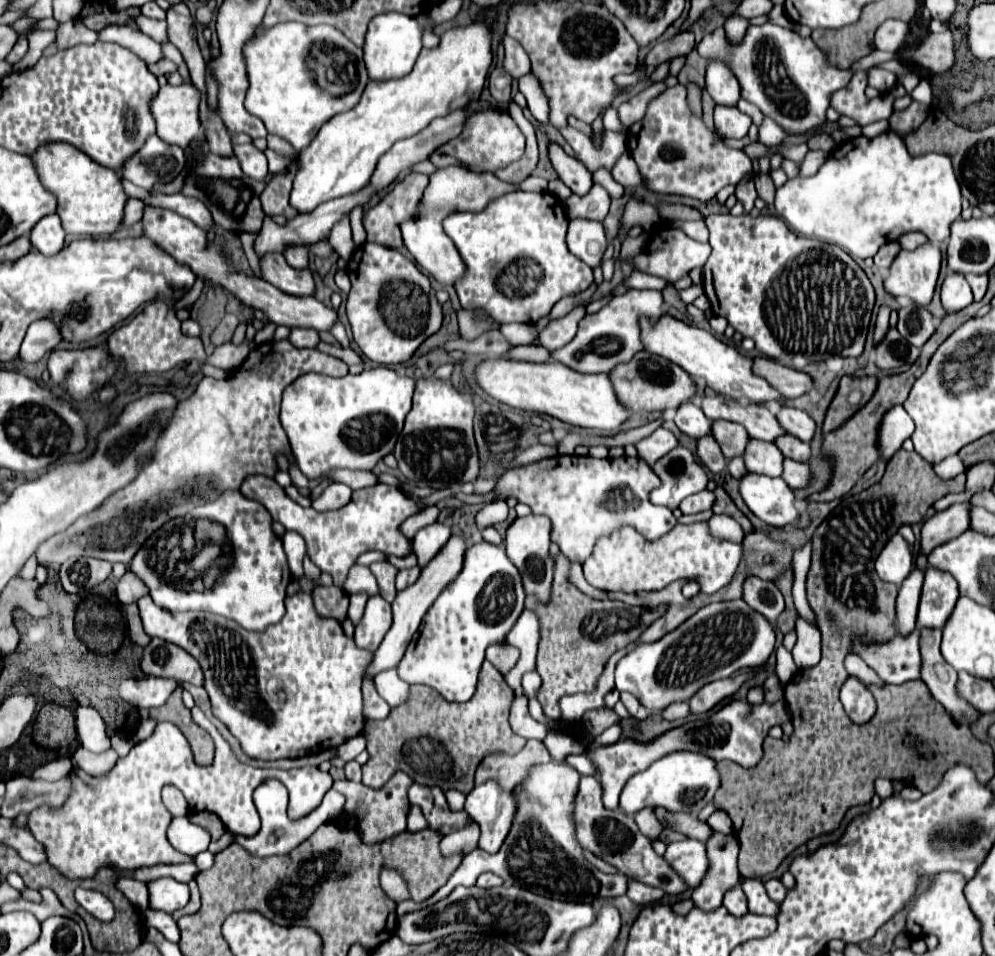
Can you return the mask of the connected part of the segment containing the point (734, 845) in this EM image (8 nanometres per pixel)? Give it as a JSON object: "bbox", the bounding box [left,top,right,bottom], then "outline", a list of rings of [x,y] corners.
{"bbox":[691,831,739,911],"outline":[[[711,831],[711,837],[707,839],[705,845],[707,845],[707,859],[711,861],[711,869],[707,869],[707,877],[693,891],[691,899],[695,907],[713,911],[721,907],[725,891],[735,887],[739,881],[739,871],[737,871],[739,843],[731,833],[723,835]]]}

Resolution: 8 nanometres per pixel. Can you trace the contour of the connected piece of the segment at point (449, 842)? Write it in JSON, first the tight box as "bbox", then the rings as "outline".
{"bbox":[439,825,479,857],"outline":[[[469,825],[465,829],[459,829],[459,831],[443,837],[441,843],[439,843],[439,849],[441,849],[441,853],[445,857],[455,855],[455,853],[467,855],[473,849],[477,849],[477,841],[479,841],[479,827],[477,825]]]}

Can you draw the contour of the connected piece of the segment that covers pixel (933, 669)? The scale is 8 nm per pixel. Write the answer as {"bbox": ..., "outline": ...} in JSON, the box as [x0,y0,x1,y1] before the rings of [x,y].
{"bbox":[919,629,979,723],"outline":[[[919,629],[921,643],[919,649],[923,653],[923,669],[921,681],[929,687],[931,695],[951,713],[955,719],[965,717],[967,723],[975,723],[979,719],[979,711],[975,711],[967,701],[963,701],[955,691],[957,673],[947,665],[939,651],[941,629]]]}

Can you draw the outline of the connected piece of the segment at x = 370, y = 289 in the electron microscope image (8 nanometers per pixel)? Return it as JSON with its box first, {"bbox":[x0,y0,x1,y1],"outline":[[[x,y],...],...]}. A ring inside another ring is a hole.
{"bbox":[347,243,443,365],"outline":[[[363,243],[353,253],[349,267],[347,267],[347,275],[353,285],[351,293],[347,297],[347,317],[353,327],[353,339],[359,345],[359,349],[363,351],[363,355],[369,357],[373,363],[379,363],[379,365],[405,363],[429,335],[439,331],[443,315],[441,315],[441,305],[437,307],[435,297],[431,295],[429,277],[423,275],[415,267],[415,263],[411,259],[407,259],[405,255],[401,255],[399,251],[385,249],[377,243]],[[433,311],[435,311],[435,327],[429,329],[429,325],[427,325],[429,313],[433,313]]]}

